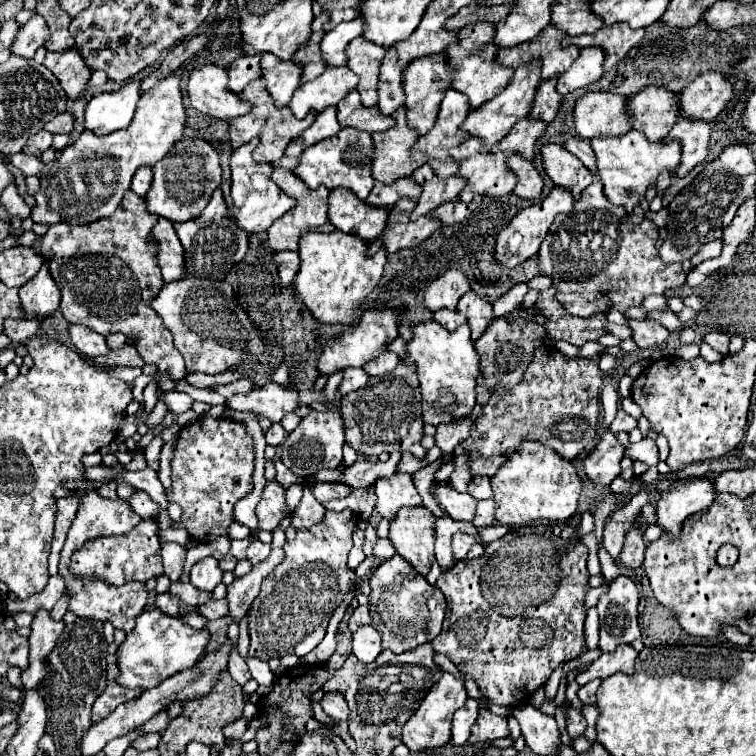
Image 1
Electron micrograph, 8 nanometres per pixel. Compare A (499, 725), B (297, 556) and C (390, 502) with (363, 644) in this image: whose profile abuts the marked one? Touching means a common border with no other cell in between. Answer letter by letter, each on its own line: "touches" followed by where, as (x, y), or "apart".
A: apart
B: apart
C: apart

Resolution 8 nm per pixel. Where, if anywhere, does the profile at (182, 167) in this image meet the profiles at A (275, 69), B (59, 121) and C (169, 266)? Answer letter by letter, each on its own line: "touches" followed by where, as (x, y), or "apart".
A: apart
B: apart
C: touches (166, 219)

